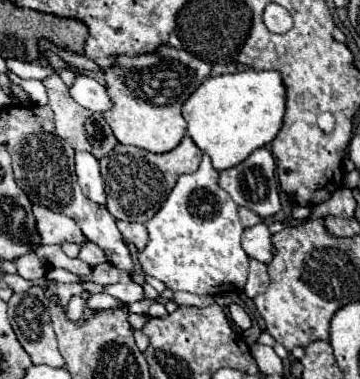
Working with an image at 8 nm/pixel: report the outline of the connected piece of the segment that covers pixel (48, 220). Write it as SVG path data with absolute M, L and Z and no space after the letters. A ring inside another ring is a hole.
M34 206L32 210L34 210L36 222L38 222L38 232L42 236L42 244L74 242L78 246L84 246L88 242L72 218L52 212L44 206Z

